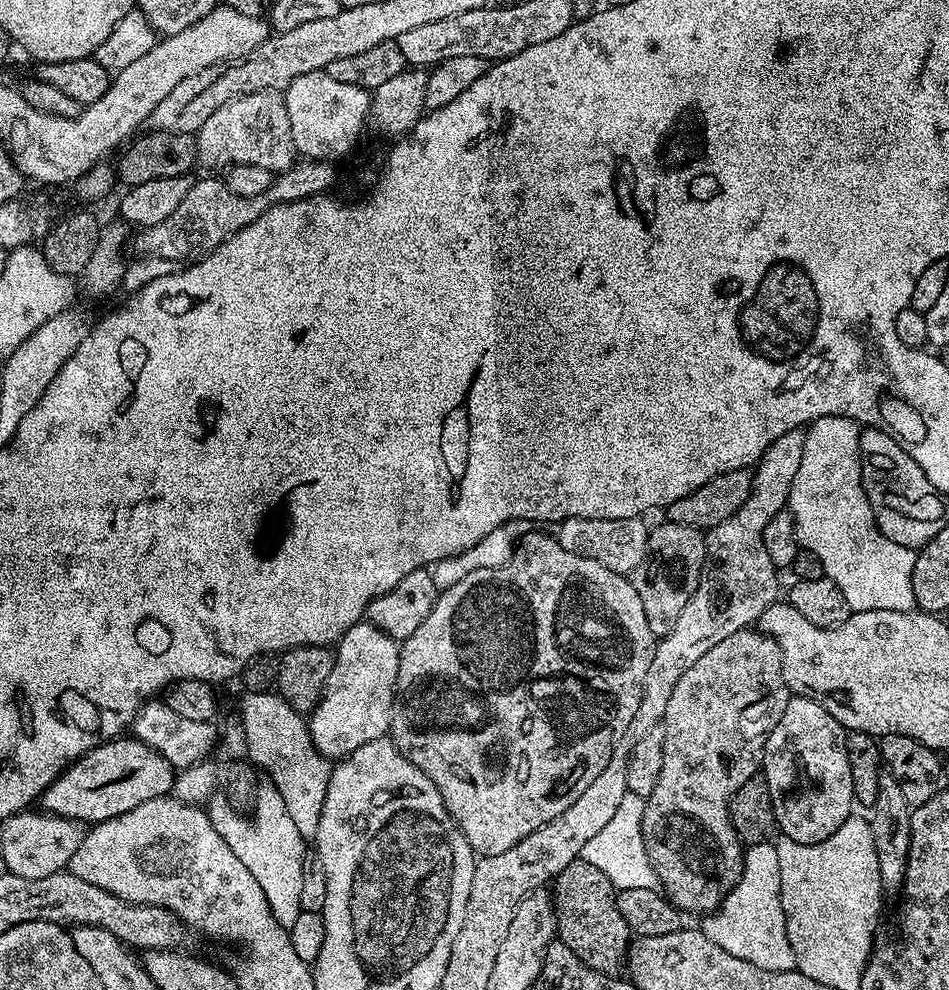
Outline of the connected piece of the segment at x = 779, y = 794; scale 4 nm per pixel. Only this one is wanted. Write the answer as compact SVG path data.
M793 695L778 718L778 726L770 730L764 747L762 775L770 786L770 794L776 799L776 823L779 831L800 843L820 843L832 834L854 812L854 782L850 774L848 757L848 732L843 724L831 716L816 700Z

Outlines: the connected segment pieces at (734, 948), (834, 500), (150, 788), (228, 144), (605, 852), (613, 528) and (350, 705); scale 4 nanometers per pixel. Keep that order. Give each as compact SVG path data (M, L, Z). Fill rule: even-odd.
M775 843L747 845L744 854L744 868L740 872L740 881L728 891L728 897L720 903L715 912L703 917L702 930L706 938L718 942L722 950L734 954L734 958L742 958L742 962L754 962L754 966L762 966L762 970L771 972L791 972L795 969L794 950L790 950L790 942L786 934L786 914L782 908L780 897L781 875L778 866L778 850Z
M823 416L812 421L807 425L804 437L806 446L802 450L802 463L798 466L798 475L794 478L794 486L790 486L790 498L788 499L787 511L792 513L796 523L796 543L803 551L814 554L818 562L822 562L824 575L829 576L834 583L842 590L842 596L846 598L849 609L852 612L865 612L866 610L902 610L911 612L916 608L916 598L914 596L914 586L912 585L912 575L914 574L914 562L916 561L916 552L911 548L890 542L886 534L880 532L880 527L876 525L876 516L872 513L870 502L864 493L862 478L860 477L860 434L862 428L855 420L845 416Z
M117 738L98 745L86 755L79 756L75 762L61 772L59 778L45 790L42 797L42 808L46 812L55 812L62 816L71 816L85 825L101 824L104 820L118 818L150 798L167 796L173 791L178 775L177 769L158 752L135 738Z
M276 90L251 92L223 103L206 118L196 133L196 152L197 161L210 170L233 164L250 164L278 174L292 167L298 153L283 93Z
M633 792L622 796L622 803L614 812L613 818L606 826L594 834L581 852L581 859L590 862L609 878L612 885L622 889L657 889L659 880L657 872L645 850L645 840L641 834L641 820L644 817L645 799Z
M641 517L634 518L566 518L555 525L554 535L562 550L570 550L570 554L582 554L582 558L594 558L594 562L602 562L606 570L614 570L620 576L635 573L648 553L649 525L644 525Z
M361 622L350 626L335 645L336 661L319 702L310 713L308 729L317 750L329 758L349 756L358 746L388 736L394 723L392 703L398 700L396 679L400 644L378 626Z

